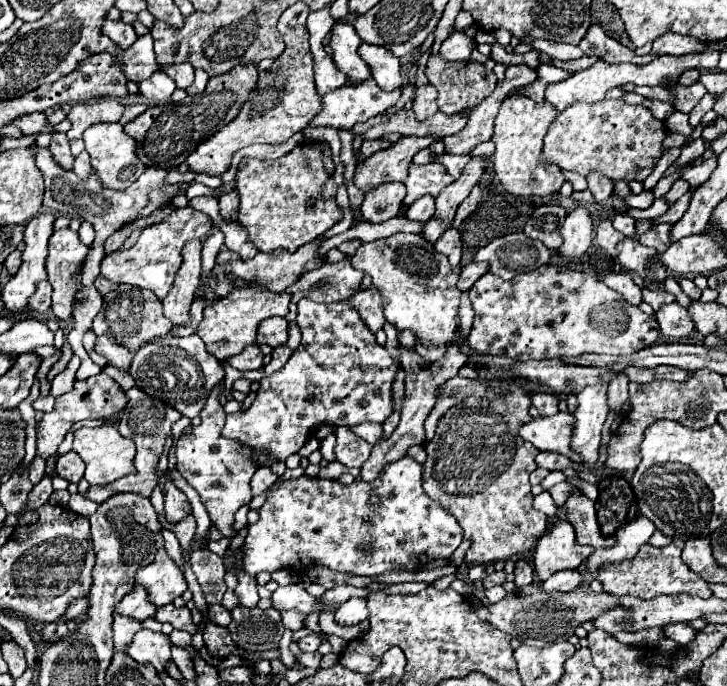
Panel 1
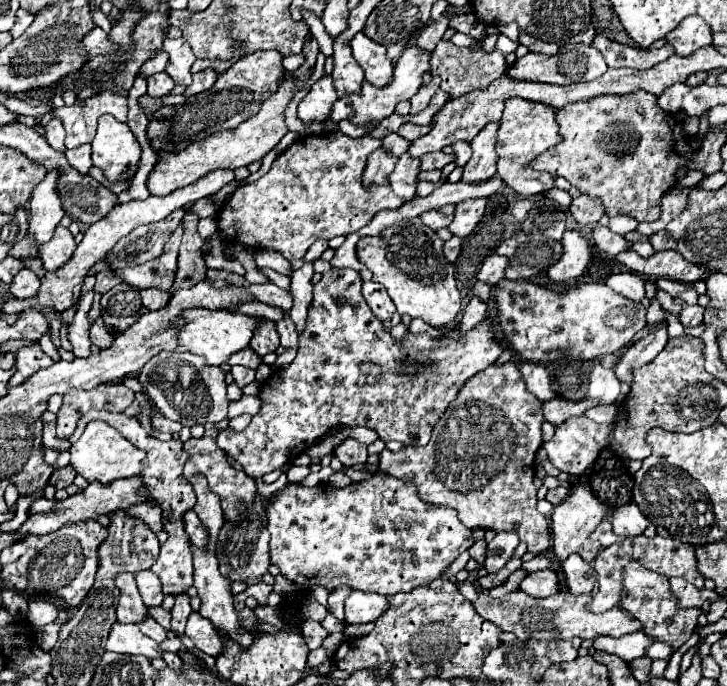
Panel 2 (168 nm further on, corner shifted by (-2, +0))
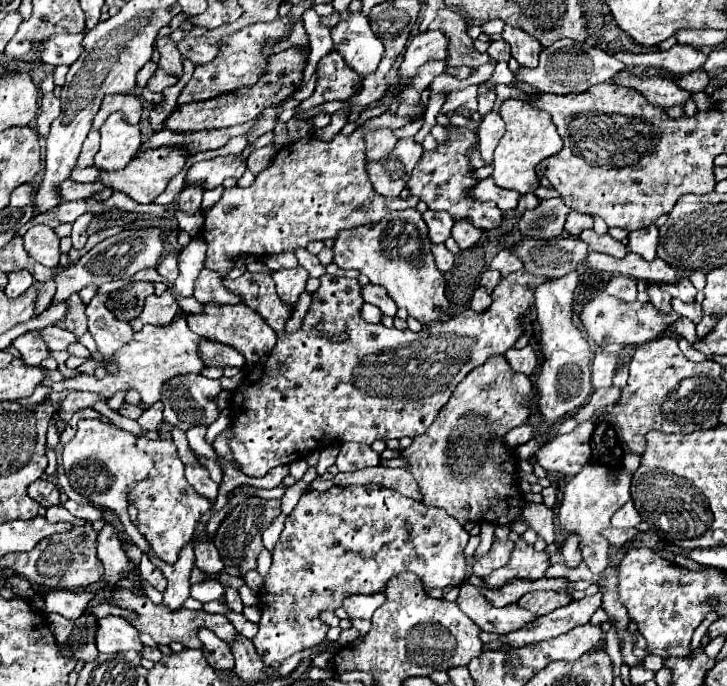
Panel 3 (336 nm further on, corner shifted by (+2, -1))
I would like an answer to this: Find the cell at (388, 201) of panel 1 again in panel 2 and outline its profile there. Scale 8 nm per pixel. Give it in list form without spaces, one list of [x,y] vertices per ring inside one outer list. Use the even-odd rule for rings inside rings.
[[[376,149],[374,153],[368,155],[368,165],[364,169],[362,183],[364,185],[388,185],[390,181],[386,181],[386,177],[390,177],[390,173],[394,171],[394,165],[396,165],[396,157],[388,155],[384,149]]]

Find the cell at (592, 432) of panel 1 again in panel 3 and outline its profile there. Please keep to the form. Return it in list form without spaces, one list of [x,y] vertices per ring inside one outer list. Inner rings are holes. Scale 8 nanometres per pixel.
[[[598,352],[592,360],[592,384],[594,388],[608,388],[612,386],[612,376],[616,374],[618,356]]]

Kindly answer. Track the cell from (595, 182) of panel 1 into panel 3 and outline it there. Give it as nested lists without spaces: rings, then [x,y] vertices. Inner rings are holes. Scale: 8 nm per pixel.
[[[570,212],[564,230],[566,230],[570,236],[578,236],[582,230],[592,228],[592,224],[594,224],[592,216],[586,216],[586,214],[580,214],[580,212]]]

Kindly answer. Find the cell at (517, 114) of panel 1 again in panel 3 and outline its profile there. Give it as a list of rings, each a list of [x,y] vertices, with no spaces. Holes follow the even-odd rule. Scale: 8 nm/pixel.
[[[506,100],[502,102],[498,114],[506,122],[506,134],[494,150],[494,182],[500,188],[516,190],[518,194],[534,192],[540,182],[536,176],[536,166],[544,158],[550,158],[562,150],[562,138],[556,132],[556,126],[550,122],[550,116],[538,108],[532,108],[526,100]]]

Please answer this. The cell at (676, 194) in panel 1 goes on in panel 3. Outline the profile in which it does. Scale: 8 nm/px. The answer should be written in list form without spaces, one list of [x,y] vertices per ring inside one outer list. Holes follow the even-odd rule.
[[[656,224],[630,232],[628,240],[630,240],[630,244],[628,244],[630,252],[640,254],[644,260],[656,258],[656,246],[658,246],[658,226]]]

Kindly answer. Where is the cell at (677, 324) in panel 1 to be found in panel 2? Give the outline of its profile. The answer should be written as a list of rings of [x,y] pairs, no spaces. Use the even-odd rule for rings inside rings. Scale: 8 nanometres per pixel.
[[[674,299],[682,309],[680,309],[680,313],[676,315],[676,319],[684,325],[684,327],[696,327],[700,321],[702,321],[702,313],[704,313],[704,309],[700,307],[700,305],[686,305],[684,301],[678,301],[678,299]]]

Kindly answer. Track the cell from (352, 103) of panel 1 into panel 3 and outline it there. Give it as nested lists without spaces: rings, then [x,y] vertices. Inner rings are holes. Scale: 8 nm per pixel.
[[[428,30],[414,36],[408,44],[408,52],[404,52],[404,60],[400,64],[398,74],[402,78],[412,78],[414,74],[406,74],[406,58],[412,68],[422,66],[428,60],[444,60],[448,56],[448,38],[438,30]]]

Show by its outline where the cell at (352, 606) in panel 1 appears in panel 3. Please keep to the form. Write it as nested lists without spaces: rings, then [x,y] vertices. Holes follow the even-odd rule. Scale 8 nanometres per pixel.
[[[384,592],[370,594],[370,596],[354,594],[354,596],[348,596],[348,598],[344,600],[344,610],[348,612],[350,618],[372,618],[374,610],[376,610],[378,606],[382,606],[384,602],[386,602]]]

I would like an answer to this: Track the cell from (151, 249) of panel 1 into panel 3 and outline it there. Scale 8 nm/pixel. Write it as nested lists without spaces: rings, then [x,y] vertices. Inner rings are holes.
[[[170,252],[166,254],[160,264],[158,264],[158,272],[168,278],[170,282],[174,282],[178,278],[178,258],[176,258],[176,252]]]

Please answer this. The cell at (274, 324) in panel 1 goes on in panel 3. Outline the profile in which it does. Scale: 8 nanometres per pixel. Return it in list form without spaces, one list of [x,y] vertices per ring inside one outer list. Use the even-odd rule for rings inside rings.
[[[204,304],[204,310],[200,314],[188,314],[188,326],[198,336],[236,348],[248,362],[248,368],[244,368],[244,372],[250,372],[258,360],[276,344],[276,332],[258,316],[256,310],[250,310],[246,304]]]

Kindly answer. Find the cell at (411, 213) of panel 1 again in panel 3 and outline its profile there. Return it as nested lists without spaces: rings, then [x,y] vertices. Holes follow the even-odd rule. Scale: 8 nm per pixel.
[[[426,210],[422,214],[422,218],[428,224],[428,236],[430,236],[432,244],[444,244],[450,238],[450,230],[454,226],[454,220],[450,218],[450,214]]]

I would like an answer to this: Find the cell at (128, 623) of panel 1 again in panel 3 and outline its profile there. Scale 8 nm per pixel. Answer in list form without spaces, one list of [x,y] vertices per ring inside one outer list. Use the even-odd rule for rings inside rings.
[[[106,522],[106,526],[98,532],[96,540],[98,540],[98,558],[104,564],[104,576],[108,584],[114,584],[132,568],[126,552],[122,550],[120,530],[114,524]]]

